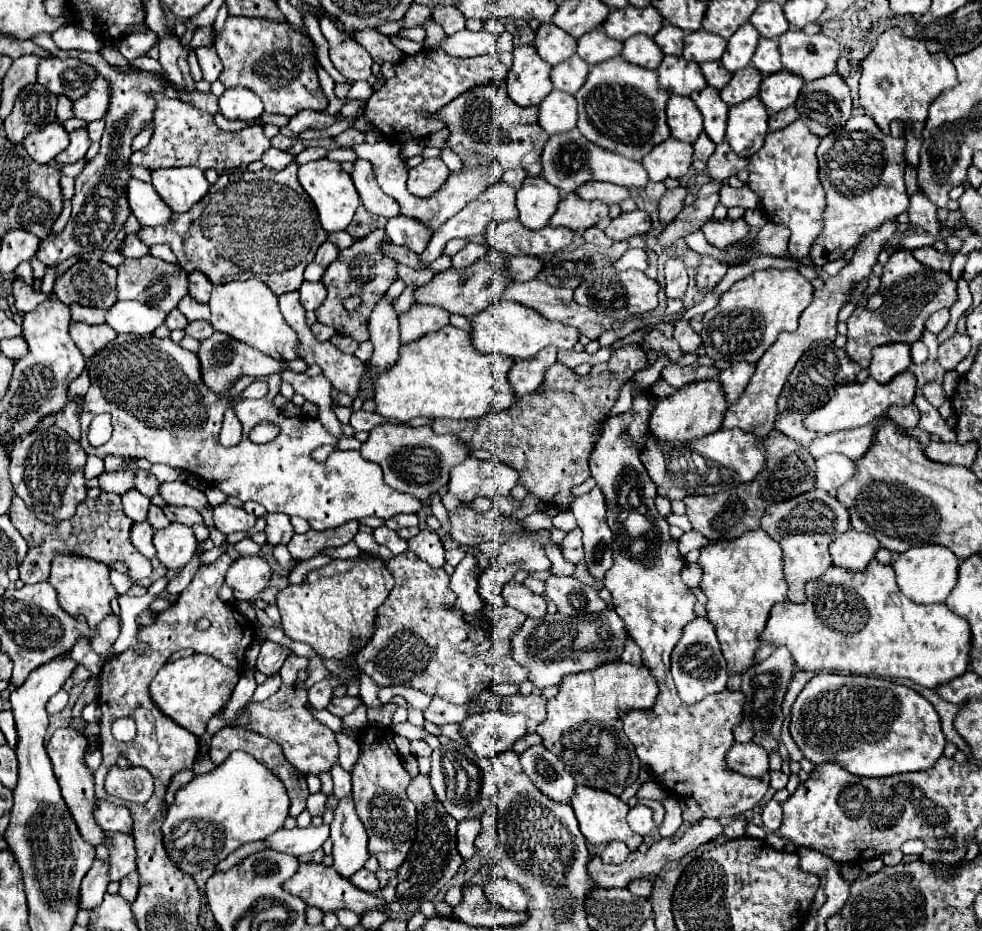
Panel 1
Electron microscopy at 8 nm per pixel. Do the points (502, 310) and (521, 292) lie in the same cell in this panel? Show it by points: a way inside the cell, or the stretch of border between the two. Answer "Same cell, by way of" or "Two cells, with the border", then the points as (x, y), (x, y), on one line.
Two cells, with the border (498, 300), (514, 301), (518, 304), (526, 305), (528, 308), (536, 309), (537, 313), (551, 321), (558, 321), (577, 328), (580, 334)

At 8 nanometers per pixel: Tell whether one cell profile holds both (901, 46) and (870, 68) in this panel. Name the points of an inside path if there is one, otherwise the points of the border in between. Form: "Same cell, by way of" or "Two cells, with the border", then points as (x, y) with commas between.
Same cell, by way of (892, 71)

